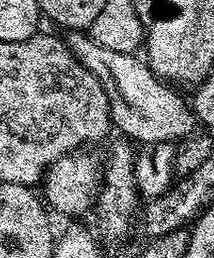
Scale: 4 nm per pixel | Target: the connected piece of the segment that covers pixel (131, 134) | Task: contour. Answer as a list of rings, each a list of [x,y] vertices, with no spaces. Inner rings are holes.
[[[72,30],[67,33],[67,44],[77,61],[104,86],[110,99],[110,122],[119,128],[125,139],[138,146],[168,144],[195,135],[196,119],[191,105],[177,96],[173,87],[167,86],[154,75],[145,59],[135,53],[120,54],[104,50],[89,33]]]

